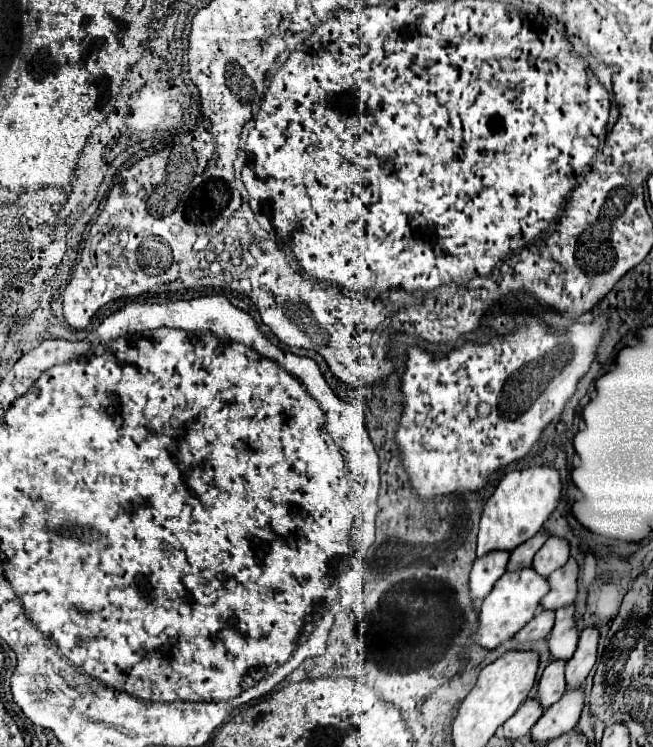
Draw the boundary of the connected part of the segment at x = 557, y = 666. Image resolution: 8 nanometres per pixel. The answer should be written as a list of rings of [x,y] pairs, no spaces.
[[[555,661],[549,663],[539,679],[539,687],[537,687],[537,697],[535,701],[539,701],[539,705],[543,709],[551,707],[553,703],[557,703],[557,699],[561,699],[561,695],[565,693],[565,677],[563,677],[563,669],[565,663]]]

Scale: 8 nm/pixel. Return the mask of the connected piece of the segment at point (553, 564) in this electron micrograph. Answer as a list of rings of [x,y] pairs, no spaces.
[[[549,537],[533,557],[533,569],[541,577],[549,577],[555,569],[563,567],[569,559],[569,543],[559,537]]]

